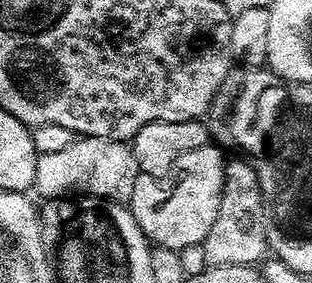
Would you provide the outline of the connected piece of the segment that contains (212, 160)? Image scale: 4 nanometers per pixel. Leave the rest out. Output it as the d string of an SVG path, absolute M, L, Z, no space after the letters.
M215 144L193 148L193 152L185 152L185 156L178 158L164 178L139 174L137 180L130 183L131 215L154 245L181 251L203 243L209 228L213 228L213 220L217 220L217 208L223 195L227 162L222 153L224 151Z

